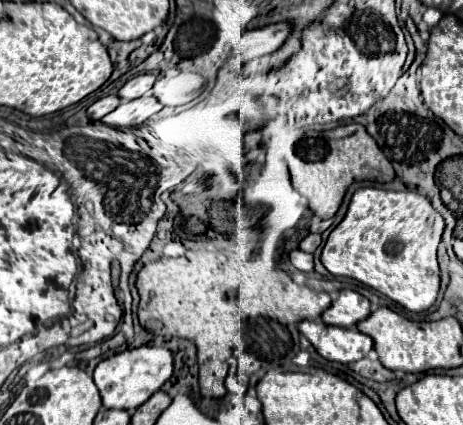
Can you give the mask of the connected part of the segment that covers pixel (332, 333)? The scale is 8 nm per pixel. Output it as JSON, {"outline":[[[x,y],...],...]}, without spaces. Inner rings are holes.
{"outline":[[[322,319],[300,321],[298,329],[324,359],[344,365],[364,359],[374,345],[368,335],[356,329],[326,325]]]}

